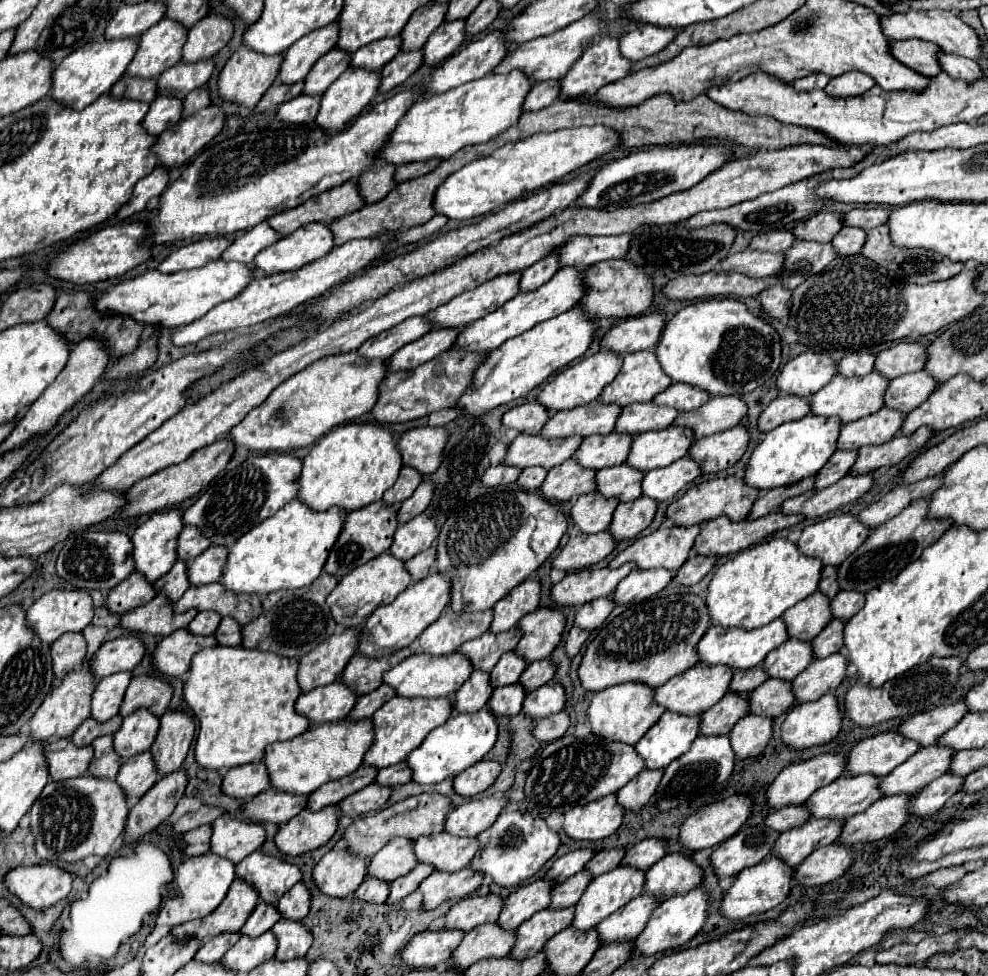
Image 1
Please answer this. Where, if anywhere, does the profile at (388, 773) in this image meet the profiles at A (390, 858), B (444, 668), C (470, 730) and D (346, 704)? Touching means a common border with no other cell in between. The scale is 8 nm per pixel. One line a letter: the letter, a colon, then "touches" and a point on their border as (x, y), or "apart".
A: apart
B: apart
C: touches (410, 768)
D: apart

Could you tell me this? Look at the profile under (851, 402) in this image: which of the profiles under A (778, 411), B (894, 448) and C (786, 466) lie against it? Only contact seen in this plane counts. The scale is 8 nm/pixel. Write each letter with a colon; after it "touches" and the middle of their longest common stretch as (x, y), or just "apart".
A: touches (810, 404)
B: apart
C: touches (828, 417)

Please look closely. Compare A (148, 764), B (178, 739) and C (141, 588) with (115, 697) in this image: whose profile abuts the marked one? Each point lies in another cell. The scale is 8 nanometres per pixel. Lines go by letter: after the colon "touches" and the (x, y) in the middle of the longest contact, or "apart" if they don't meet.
A: apart
B: apart
C: apart

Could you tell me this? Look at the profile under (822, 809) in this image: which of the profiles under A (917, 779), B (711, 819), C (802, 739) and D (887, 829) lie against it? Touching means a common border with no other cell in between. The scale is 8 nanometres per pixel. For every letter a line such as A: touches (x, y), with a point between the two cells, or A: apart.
A: touches (879, 788)
B: apart
C: apart
D: touches (866, 809)

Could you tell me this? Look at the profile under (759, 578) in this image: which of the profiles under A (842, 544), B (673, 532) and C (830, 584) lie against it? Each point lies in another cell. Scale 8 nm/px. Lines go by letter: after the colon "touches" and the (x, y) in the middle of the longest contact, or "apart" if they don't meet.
A: touches (810, 555)
B: apart
C: touches (820, 577)

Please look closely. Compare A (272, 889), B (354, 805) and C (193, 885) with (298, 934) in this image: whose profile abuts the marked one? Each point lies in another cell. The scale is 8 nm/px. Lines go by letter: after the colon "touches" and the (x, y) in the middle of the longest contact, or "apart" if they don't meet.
A: apart
B: apart
C: apart

